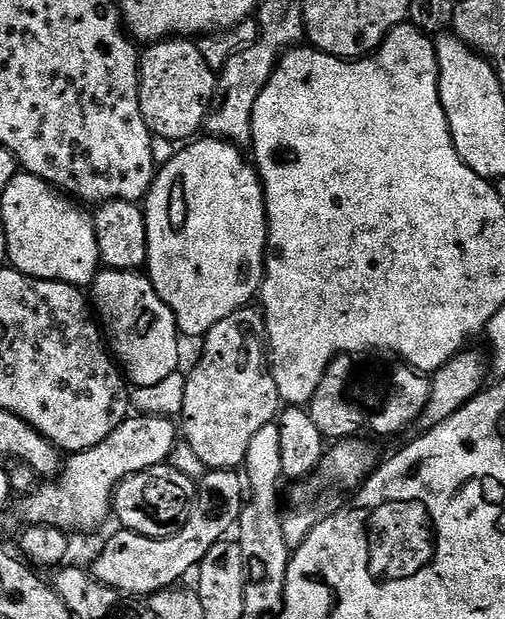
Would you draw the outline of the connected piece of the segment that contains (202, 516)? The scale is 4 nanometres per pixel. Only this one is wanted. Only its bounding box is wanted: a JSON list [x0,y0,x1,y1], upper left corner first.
[91,469,243,599]

